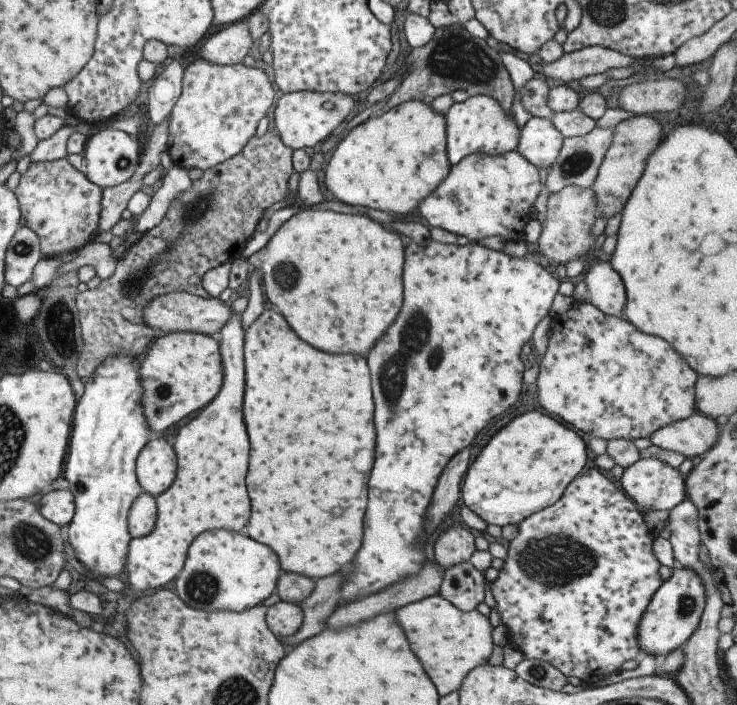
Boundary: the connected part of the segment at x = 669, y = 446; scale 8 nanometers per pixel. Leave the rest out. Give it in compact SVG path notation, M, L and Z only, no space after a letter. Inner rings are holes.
M694 412L689 418L659 428L648 436L651 445L681 454L685 458L701 456L718 439L721 426L714 419Z

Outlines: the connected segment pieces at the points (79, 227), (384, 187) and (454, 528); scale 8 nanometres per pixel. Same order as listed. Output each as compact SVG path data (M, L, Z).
M66 158L51 162L30 162L13 191L17 198L21 224L37 234L43 257L57 257L77 251L96 233L100 214L102 188L89 182Z
M407 100L405 102L401 102L401 104L397 104L397 106L393 106L393 108L389 108L389 110L383 109L383 114L374 118L367 118L365 122L361 122L360 124L354 126L347 132L347 134L341 139L337 144L336 148L333 150L327 165L325 166L325 176L323 178L323 184L325 184L325 188L329 190L328 196L330 199L338 200L346 205L357 206L361 210L365 210L371 214L381 216L394 216L399 215L407 216L407 214L413 214L415 212L415 208L417 208L417 204L427 196L427 194L431 194L435 188L437 188L437 184L447 176L447 172L449 172L449 161L447 160L447 151L446 151L446 138L445 138L445 120L444 115L432 110L429 104L425 104L425 102L421 102L421 100Z
M463 524L448 526L439 534L433 544L435 562L443 569L451 568L459 562L469 560L469 556L476 551L474 536Z

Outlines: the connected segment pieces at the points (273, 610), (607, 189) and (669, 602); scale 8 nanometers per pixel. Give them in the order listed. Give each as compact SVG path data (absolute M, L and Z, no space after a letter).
M280 601L266 608L266 625L275 638L293 636L303 624L303 612L296 603Z
M632 115L631 118L620 121L617 126L613 127L611 146L605 152L593 184L589 186L589 190L595 196L595 218L608 220L621 212L625 201L629 198L643 168L645 168L647 156L657 148L659 140L661 140L659 124L657 120L649 116Z
M676 566L671 575L651 595L645 612L637 624L639 649L651 656L667 656L675 648L682 647L697 628L700 614L705 606L705 588L694 569Z

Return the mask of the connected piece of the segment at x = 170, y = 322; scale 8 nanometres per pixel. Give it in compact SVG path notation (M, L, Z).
M172 292L153 298L143 308L143 322L154 331L161 330L161 332L168 333L177 331L195 332L215 338L232 314L233 312L228 304L221 302L219 298L197 298L197 296L186 292Z

